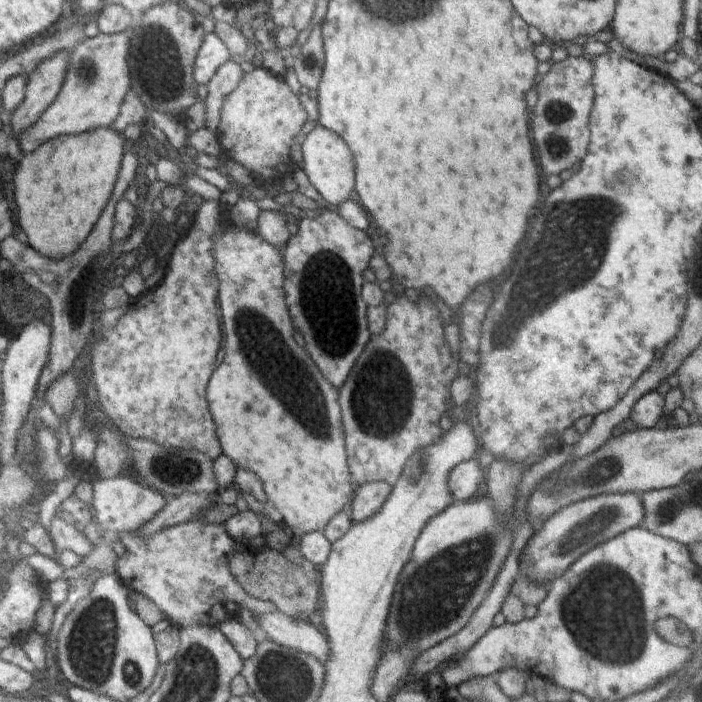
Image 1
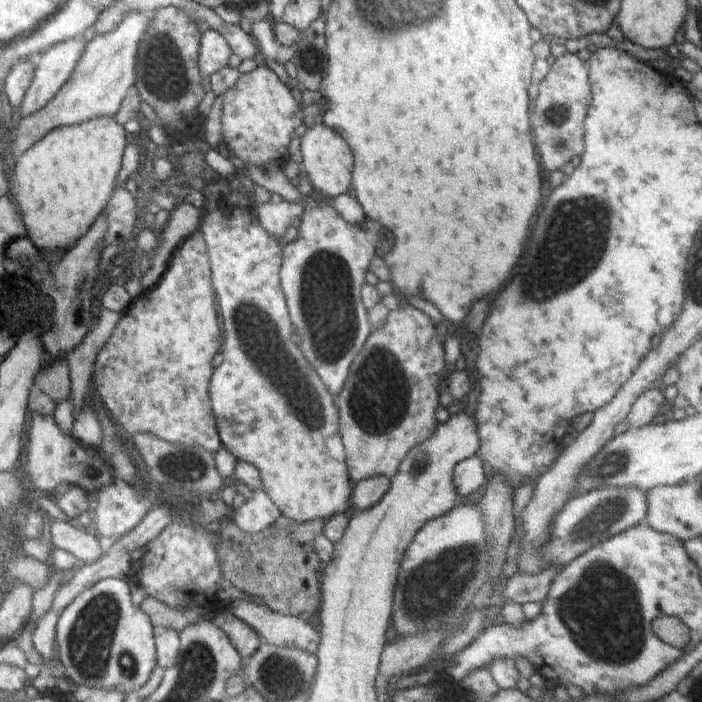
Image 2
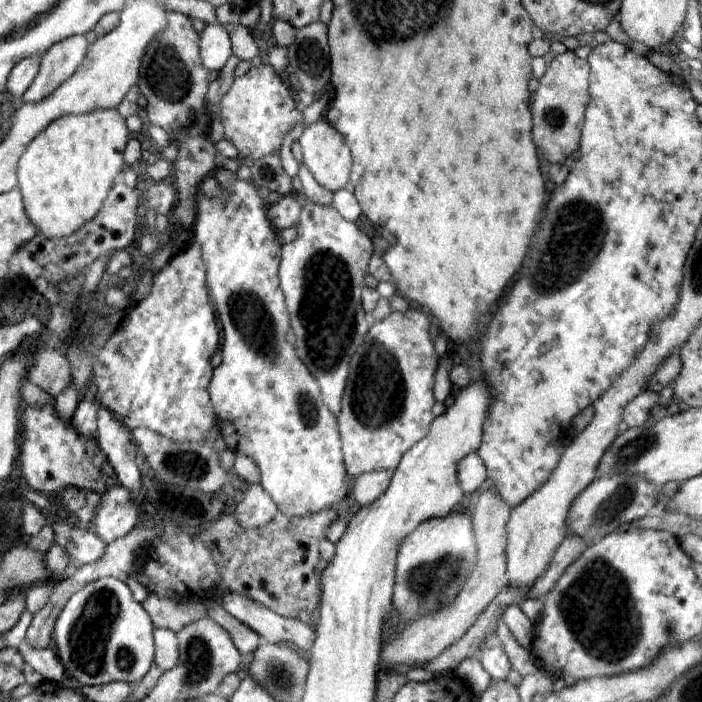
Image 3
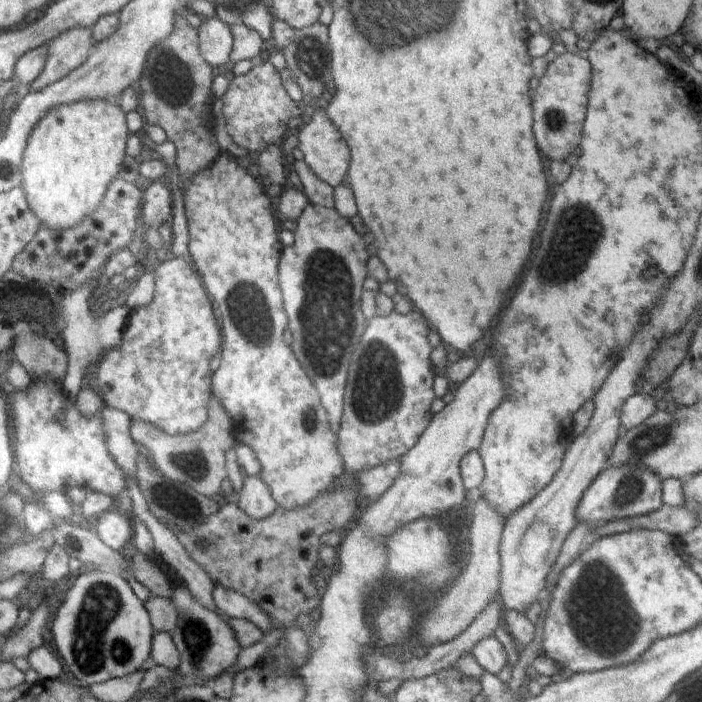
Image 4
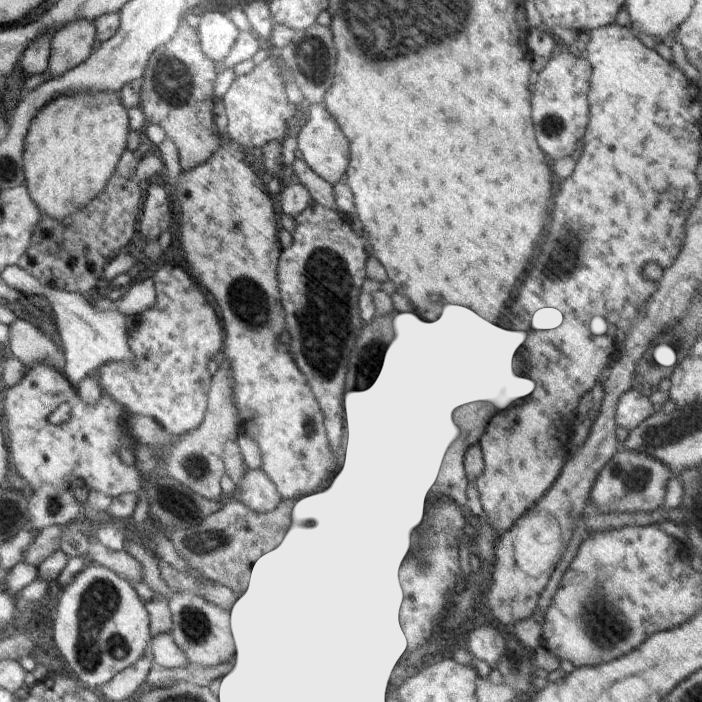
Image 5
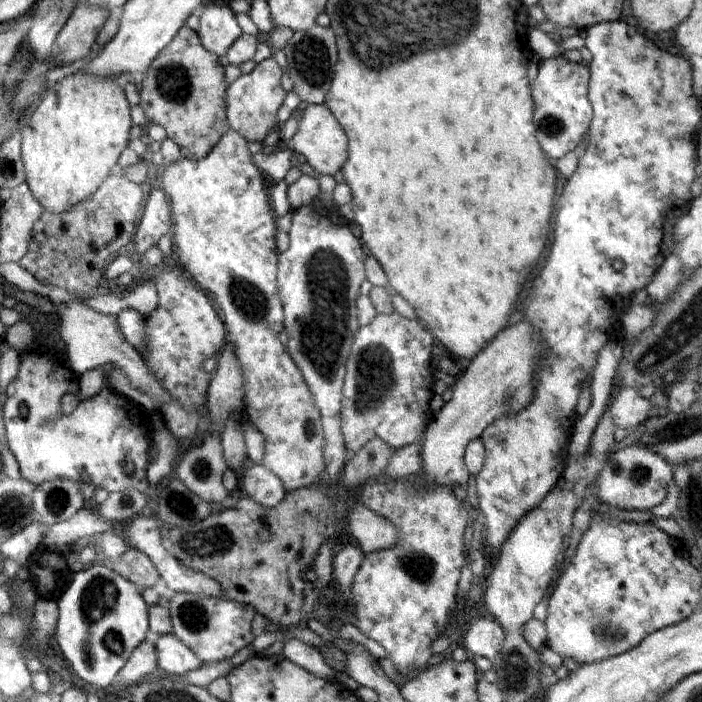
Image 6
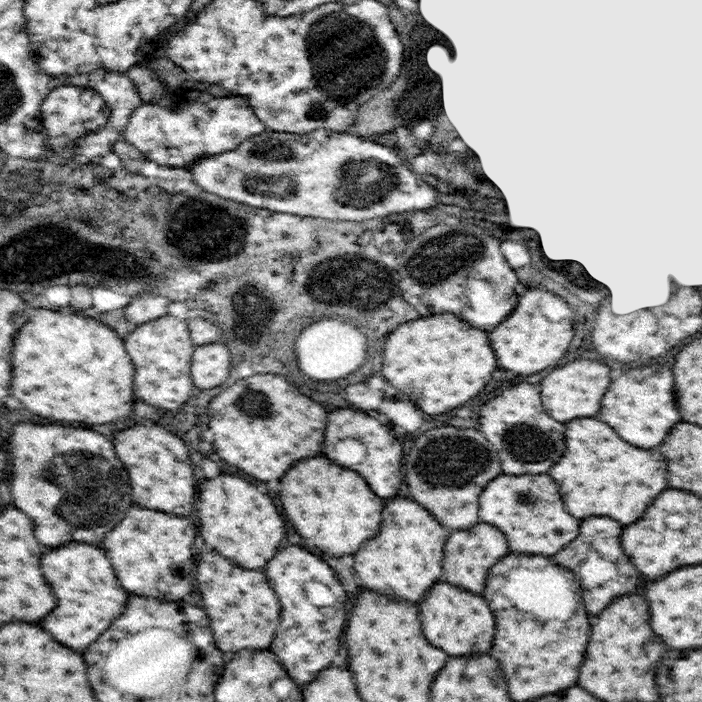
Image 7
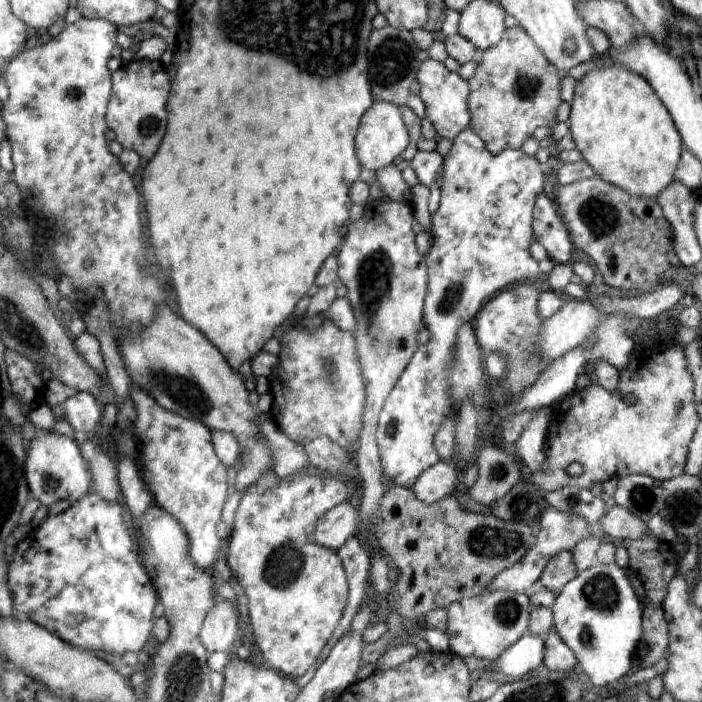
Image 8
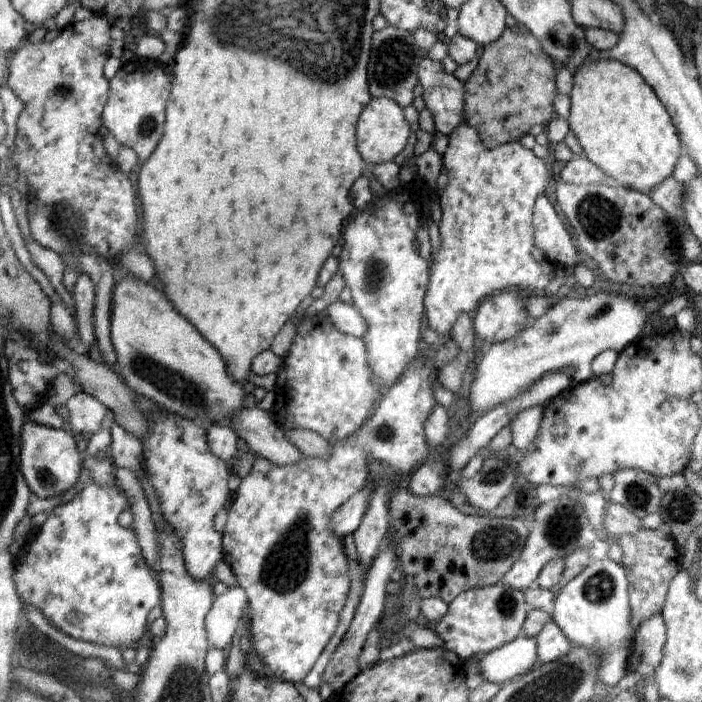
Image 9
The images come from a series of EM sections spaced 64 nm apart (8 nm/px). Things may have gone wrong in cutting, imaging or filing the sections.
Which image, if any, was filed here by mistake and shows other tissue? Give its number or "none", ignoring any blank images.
7

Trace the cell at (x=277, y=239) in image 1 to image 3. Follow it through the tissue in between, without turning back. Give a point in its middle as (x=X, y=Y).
(x=286, y=214)

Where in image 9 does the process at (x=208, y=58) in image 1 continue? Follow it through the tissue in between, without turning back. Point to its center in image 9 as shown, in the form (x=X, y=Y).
(x=482, y=18)

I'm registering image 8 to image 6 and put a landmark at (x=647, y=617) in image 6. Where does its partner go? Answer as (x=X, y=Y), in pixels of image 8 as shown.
(x=54, y=617)

